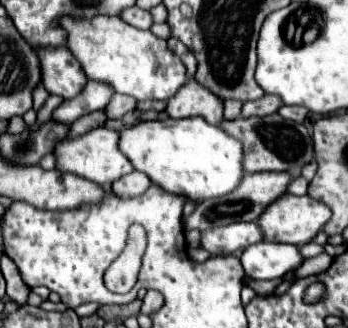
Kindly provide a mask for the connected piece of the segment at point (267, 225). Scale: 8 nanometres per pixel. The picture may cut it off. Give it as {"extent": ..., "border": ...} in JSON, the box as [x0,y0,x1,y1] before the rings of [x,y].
{"extent":[257,194,331,246],"border":[[[285,194],[279,200],[275,200],[257,220],[261,224],[261,230],[265,234],[265,240],[269,242],[283,242],[293,246],[303,246],[313,242],[313,238],[325,228],[325,222],[329,222],[331,210],[323,202],[317,202],[309,196],[293,196]]]}

